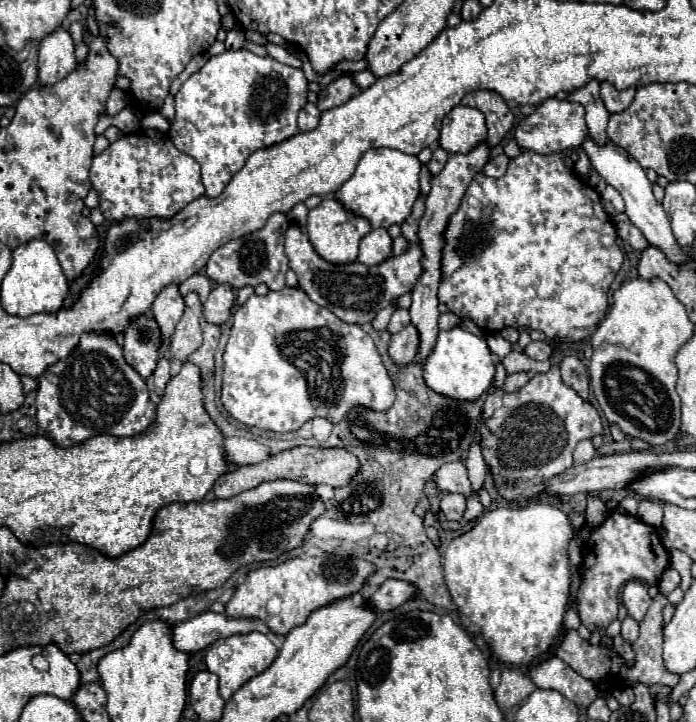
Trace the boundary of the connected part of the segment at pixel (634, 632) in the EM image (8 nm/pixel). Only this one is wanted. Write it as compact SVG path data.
M628 616L628 618L622 622L622 632L620 632L620 636L624 638L624 642L632 644L632 642L638 638L638 622Z

